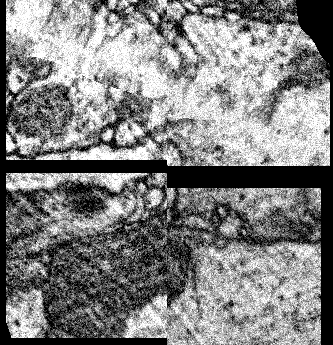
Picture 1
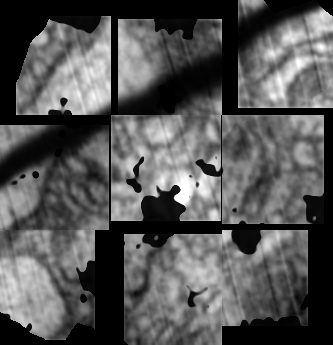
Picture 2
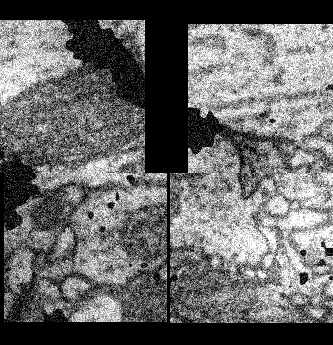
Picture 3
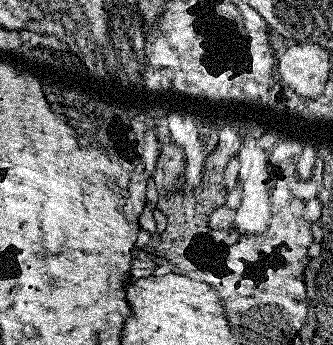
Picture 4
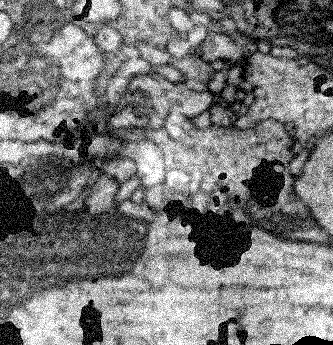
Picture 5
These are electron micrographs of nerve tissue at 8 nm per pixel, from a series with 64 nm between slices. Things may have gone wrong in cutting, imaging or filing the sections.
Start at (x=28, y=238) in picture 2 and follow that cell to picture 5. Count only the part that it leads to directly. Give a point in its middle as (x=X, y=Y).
(x=251, y=161)

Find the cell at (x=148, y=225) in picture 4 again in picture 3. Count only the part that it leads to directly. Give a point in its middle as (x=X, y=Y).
(x=300, y=157)

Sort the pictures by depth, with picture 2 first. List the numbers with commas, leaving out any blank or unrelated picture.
2, 5, 1, 3, 4

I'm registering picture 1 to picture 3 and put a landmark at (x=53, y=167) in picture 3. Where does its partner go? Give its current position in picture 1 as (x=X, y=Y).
(x=143, y=215)

